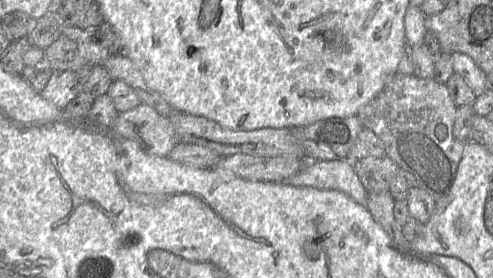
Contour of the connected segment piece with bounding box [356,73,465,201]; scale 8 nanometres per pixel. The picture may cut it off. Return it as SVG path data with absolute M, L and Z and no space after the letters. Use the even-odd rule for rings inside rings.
M396 73L356 116L383 142L386 155L413 174L418 187L437 201L450 190L464 150L465 142L453 135L457 108L446 85L434 79Z

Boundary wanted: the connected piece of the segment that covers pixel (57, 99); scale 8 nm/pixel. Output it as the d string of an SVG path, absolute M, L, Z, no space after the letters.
M52 71L47 85L40 93L47 101L64 110L78 95L78 76L74 71Z

